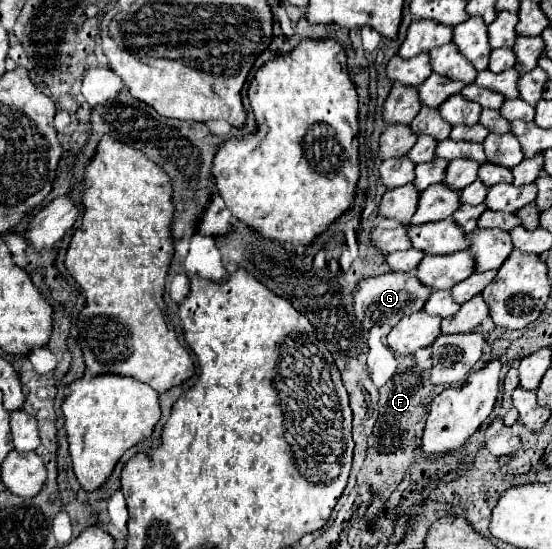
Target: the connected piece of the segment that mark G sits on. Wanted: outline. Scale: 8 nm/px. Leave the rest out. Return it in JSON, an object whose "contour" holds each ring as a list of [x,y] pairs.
{"contour":[[[384,273],[378,277],[364,277],[358,281],[358,291],[354,293],[354,315],[362,323],[362,329],[368,331],[374,325],[396,325],[402,317],[412,315],[424,307],[424,301],[430,297],[430,289],[420,285],[414,273]]]}

